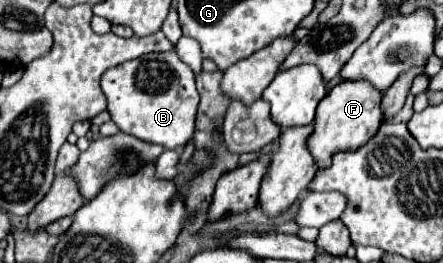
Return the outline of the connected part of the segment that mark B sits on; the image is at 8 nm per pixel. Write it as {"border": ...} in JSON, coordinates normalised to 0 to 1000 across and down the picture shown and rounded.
{"border":[[[395,183],[246,259],[228,289],[228,342],[242,373],[242,426],[273,502],[377,570],[413,570],[436,525],[449,350],[440,342],[436,266],[404,228]]]}

